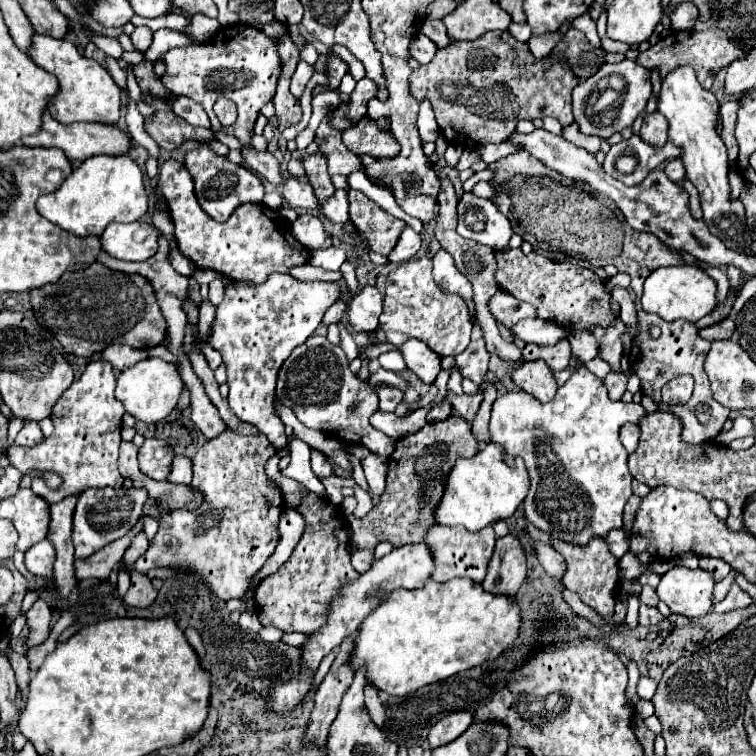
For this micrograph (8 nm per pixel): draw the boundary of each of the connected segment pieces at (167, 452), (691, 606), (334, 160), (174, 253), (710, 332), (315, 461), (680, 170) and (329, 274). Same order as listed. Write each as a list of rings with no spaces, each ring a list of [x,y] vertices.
[[[146,439],[138,451],[140,471],[156,481],[166,481],[172,471],[172,461],[176,453],[170,445],[160,439]]]
[[[676,565],[662,575],[656,591],[672,613],[696,619],[712,609],[714,585],[716,581],[708,571]]]
[[[328,117],[322,119],[318,131],[316,131],[316,145],[328,159],[328,173],[354,173],[360,169],[360,159],[346,149],[346,145],[340,141],[340,131],[332,129],[328,125]]]
[[[172,241],[172,251],[170,251],[170,263],[172,263],[172,267],[178,271],[178,273],[182,273],[182,275],[192,275],[194,273],[194,269],[192,269],[192,265],[188,265],[188,259],[182,255],[182,253],[178,253],[178,247],[176,247],[176,243]]]
[[[726,317],[724,321],[712,325],[712,327],[706,327],[706,329],[700,329],[700,335],[708,341],[716,341],[716,339],[730,339],[730,335],[734,333],[734,319],[732,317]]]
[[[312,451],[312,457],[310,457],[310,465],[312,465],[312,471],[318,479],[324,479],[328,475],[334,475],[334,469],[330,465],[330,461],[326,459],[326,455],[322,455],[320,451]]]
[[[672,159],[672,161],[668,161],[668,163],[666,163],[666,167],[664,167],[664,173],[666,173],[666,175],[668,175],[668,179],[670,179],[670,181],[674,181],[674,183],[682,181],[682,179],[684,179],[684,175],[686,175],[684,165],[682,165],[682,161],[680,161],[680,159]]]
[[[309,264],[290,269],[290,275],[302,281],[338,281],[343,278],[341,271],[328,271]]]

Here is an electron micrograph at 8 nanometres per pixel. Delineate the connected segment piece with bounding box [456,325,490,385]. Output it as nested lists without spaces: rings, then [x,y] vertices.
[[[474,325],[472,329],[472,341],[470,345],[456,355],[456,367],[462,373],[462,377],[472,379],[476,385],[484,383],[486,379],[486,371],[488,371],[488,357],[490,353],[484,347],[484,339],[482,339],[482,331]]]

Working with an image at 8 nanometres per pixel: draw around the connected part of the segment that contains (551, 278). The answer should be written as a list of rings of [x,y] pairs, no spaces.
[[[520,249],[496,253],[498,271],[496,283],[500,289],[512,293],[516,299],[536,307],[538,317],[560,323],[572,329],[592,329],[594,325],[608,327],[614,317],[610,313],[610,293],[604,289],[600,277],[586,267],[570,261],[552,261],[536,251],[524,255]]]

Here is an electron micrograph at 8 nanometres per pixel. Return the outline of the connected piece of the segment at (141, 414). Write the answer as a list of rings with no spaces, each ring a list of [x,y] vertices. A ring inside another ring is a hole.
[[[154,357],[154,359],[144,359],[120,373],[118,385],[116,385],[116,397],[124,403],[126,411],[134,419],[142,423],[158,423],[172,413],[172,409],[176,407],[182,395],[182,387],[184,383],[176,371],[176,365]]]

